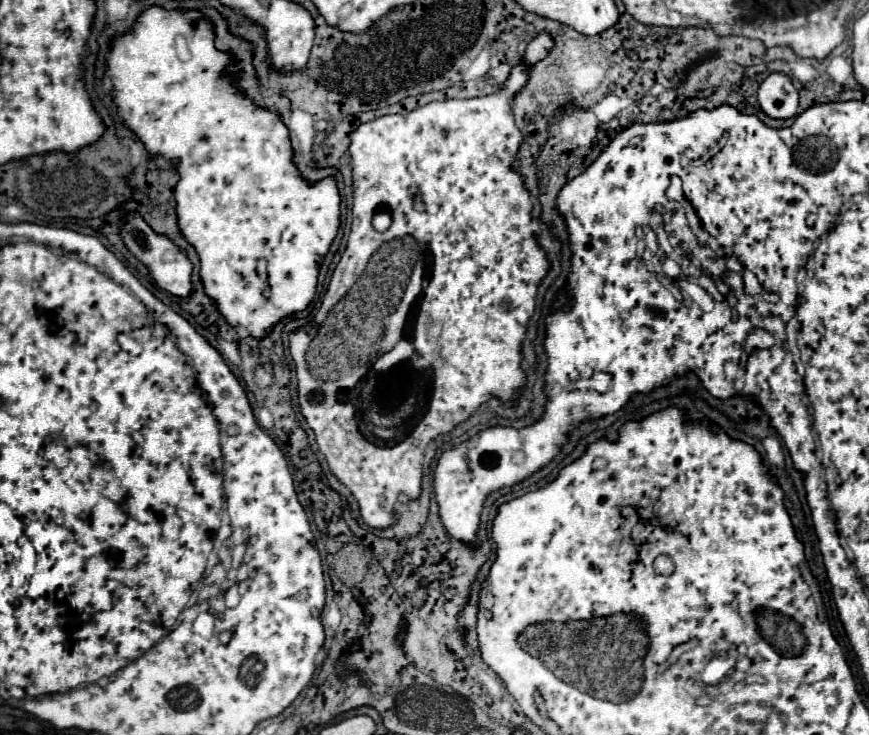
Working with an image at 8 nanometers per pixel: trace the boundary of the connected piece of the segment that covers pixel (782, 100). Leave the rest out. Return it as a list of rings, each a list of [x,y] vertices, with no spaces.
[[[771,73],[759,87],[757,99],[761,109],[773,119],[789,119],[797,113],[799,93],[785,73]]]

